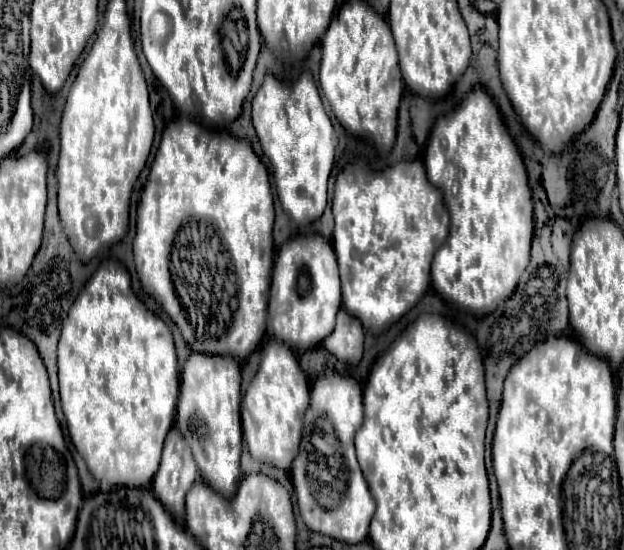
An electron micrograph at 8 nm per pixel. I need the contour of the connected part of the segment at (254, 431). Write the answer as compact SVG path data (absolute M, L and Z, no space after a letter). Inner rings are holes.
M269 339L261 349L261 363L251 379L245 397L241 401L241 421L243 421L243 437L257 461L271 463L283 471L289 471L293 457L297 455L303 415L309 407L309 377L299 367L293 351L277 341Z

